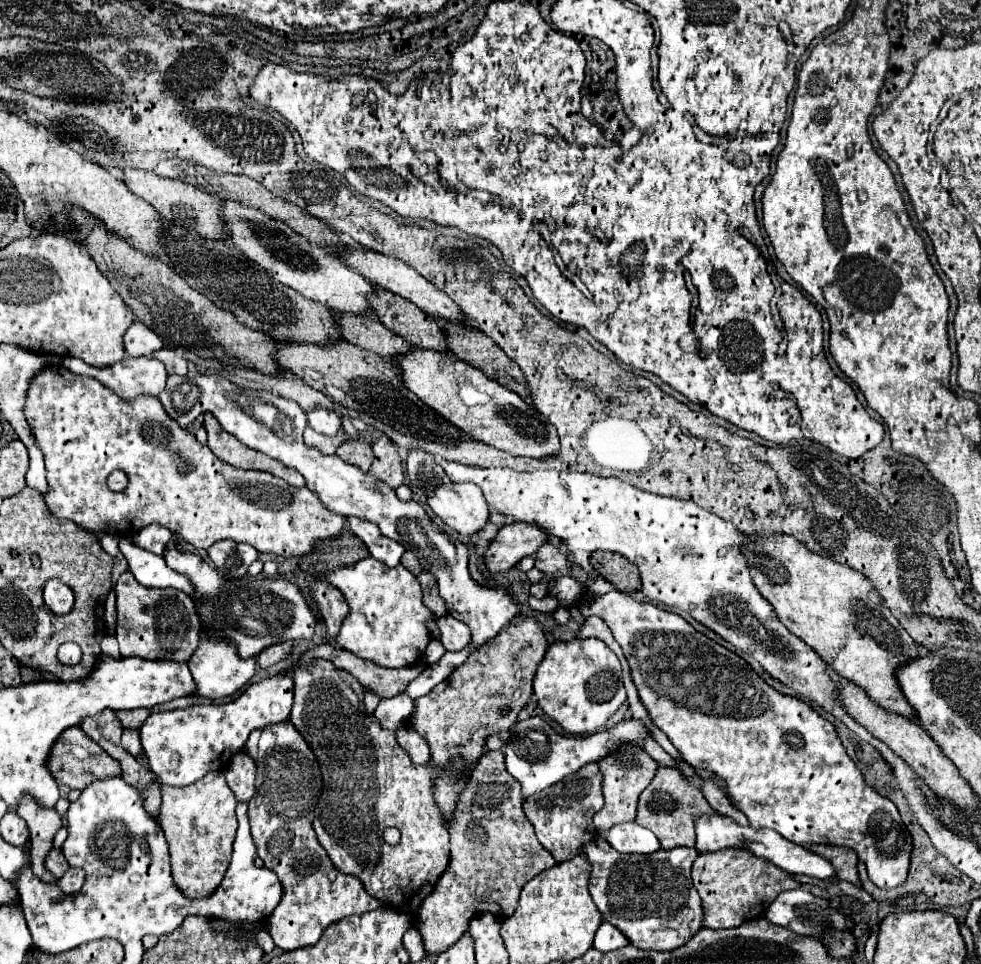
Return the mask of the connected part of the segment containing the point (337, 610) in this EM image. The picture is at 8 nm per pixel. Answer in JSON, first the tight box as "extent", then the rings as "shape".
{"extent":[308,578,348,636],"shape":[[[316,578],[308,584],[312,598],[316,600],[324,624],[328,628],[330,636],[338,636],[342,620],[348,616],[348,604],[342,596],[342,592],[338,592],[338,588],[332,588],[330,582],[326,582],[324,578]]]}

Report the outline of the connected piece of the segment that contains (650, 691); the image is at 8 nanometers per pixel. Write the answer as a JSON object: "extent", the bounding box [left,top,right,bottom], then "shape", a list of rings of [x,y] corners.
{"extent":[580,590,912,886],"shape":[[[610,590],[606,594],[602,594],[602,596],[596,596],[592,600],[582,602],[580,612],[582,612],[584,618],[600,616],[608,624],[608,628],[612,630],[612,636],[620,644],[620,648],[622,648],[628,664],[630,664],[632,678],[634,678],[634,684],[638,688],[640,700],[646,706],[652,722],[668,736],[668,740],[680,750],[682,758],[690,766],[706,768],[706,770],[718,774],[726,782],[730,796],[736,800],[738,810],[742,810],[748,816],[748,822],[750,822],[752,828],[772,828],[772,830],[780,832],[784,838],[788,838],[792,842],[798,842],[798,844],[830,844],[852,848],[854,852],[858,852],[860,860],[864,860],[866,864],[870,864],[870,860],[872,860],[872,882],[878,884],[878,886],[898,886],[898,884],[902,884],[902,880],[906,880],[906,872],[908,872],[908,866],[910,866],[910,848],[912,848],[910,832],[904,826],[894,802],[890,802],[888,798],[882,798],[878,792],[874,792],[870,786],[866,786],[864,776],[860,774],[856,764],[848,758],[842,742],[836,736],[834,726],[828,720],[818,716],[808,704],[804,704],[804,702],[800,702],[800,700],[796,700],[792,696],[782,696],[780,692],[776,692],[738,654],[726,650],[724,646],[720,646],[714,640],[706,638],[704,634],[696,632],[682,616],[678,616],[674,612],[666,612],[666,610],[662,610],[662,608],[650,604],[650,602],[636,602],[634,598],[630,598],[630,596],[626,596],[626,594],[618,592],[618,590]]]}

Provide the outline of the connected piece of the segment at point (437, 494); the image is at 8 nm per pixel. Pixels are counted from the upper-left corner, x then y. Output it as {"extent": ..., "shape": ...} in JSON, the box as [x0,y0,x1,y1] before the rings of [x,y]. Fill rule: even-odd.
{"extent":[428,482,488,536],"shape":[[[448,482],[436,486],[432,496],[428,496],[428,506],[444,524],[462,536],[476,534],[488,522],[488,504],[484,494],[470,482]]]}

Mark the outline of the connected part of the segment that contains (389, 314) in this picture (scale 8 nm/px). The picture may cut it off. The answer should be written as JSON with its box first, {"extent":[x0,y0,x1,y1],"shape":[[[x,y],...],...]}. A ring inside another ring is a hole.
{"extent":[366,288,446,352],"shape":[[[374,288],[366,300],[376,318],[408,344],[446,352],[446,340],[442,340],[442,332],[438,332],[438,322],[410,300],[384,288]]]}

